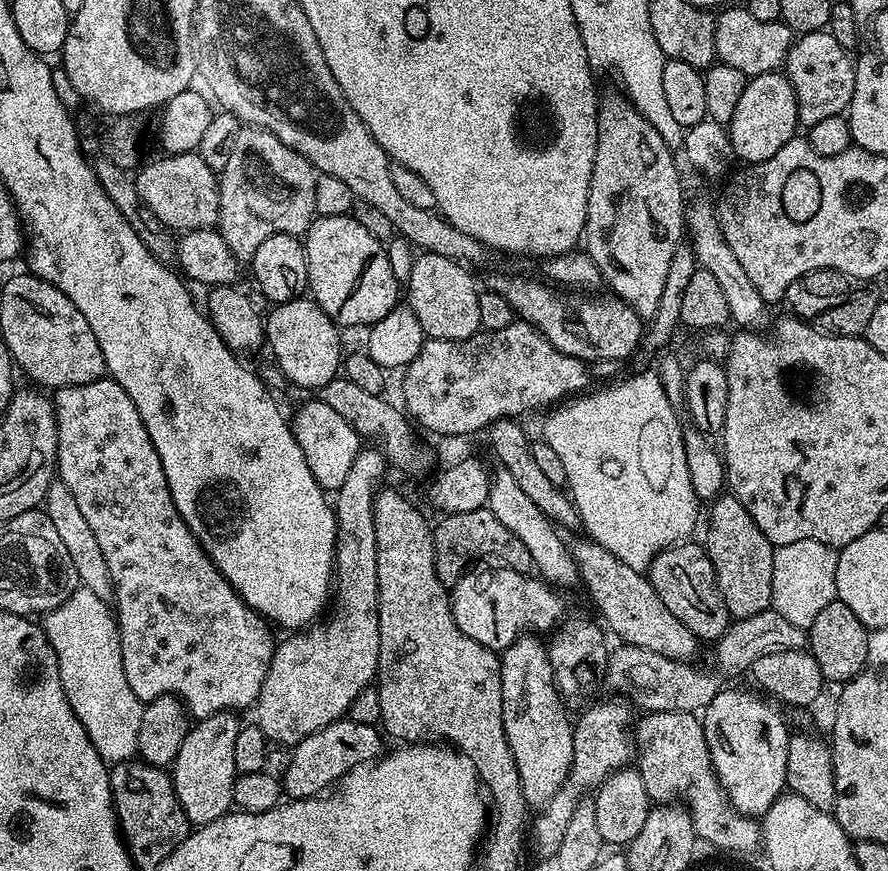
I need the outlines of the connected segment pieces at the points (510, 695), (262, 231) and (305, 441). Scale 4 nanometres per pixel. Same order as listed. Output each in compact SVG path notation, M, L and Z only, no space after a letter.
M532 634L519 636L500 656L502 722L518 766L524 800L532 810L543 808L558 794L570 774L574 758L574 720L564 709L565 701L556 686L548 649L545 641L540 640L543 639Z
M241 127L226 166L218 173L220 223L226 246L241 262L250 262L254 250L274 234L303 237L316 219L314 186L318 173L302 154L278 142L265 128Z
M318 398L308 400L296 412L296 417L291 417L292 433L296 435L298 446L302 446L302 454L306 454L306 466L310 466L310 474L325 490L335 490L346 482L346 474L350 474L350 466L354 466L354 458L360 453L362 438L342 418L342 414L330 410L326 402Z

